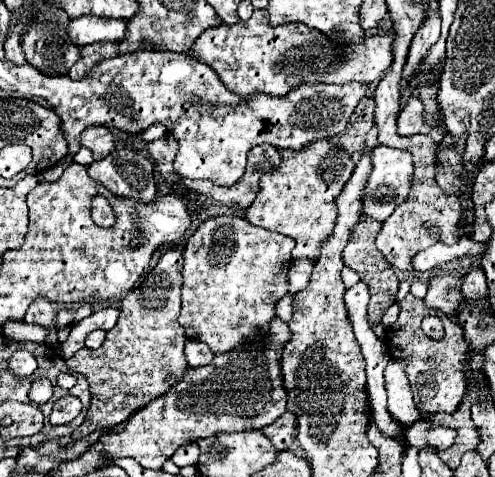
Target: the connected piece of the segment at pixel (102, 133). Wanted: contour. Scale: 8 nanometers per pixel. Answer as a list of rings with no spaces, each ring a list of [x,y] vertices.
[[[92,125],[86,127],[80,135],[80,145],[88,147],[90,151],[94,151],[96,159],[102,159],[108,155],[108,151],[114,149],[114,137],[106,127],[100,125]]]

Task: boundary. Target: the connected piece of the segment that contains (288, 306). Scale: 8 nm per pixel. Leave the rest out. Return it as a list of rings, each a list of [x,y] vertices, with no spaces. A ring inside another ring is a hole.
[[[292,293],[284,295],[278,305],[276,305],[276,315],[282,319],[282,321],[290,321],[292,319]]]

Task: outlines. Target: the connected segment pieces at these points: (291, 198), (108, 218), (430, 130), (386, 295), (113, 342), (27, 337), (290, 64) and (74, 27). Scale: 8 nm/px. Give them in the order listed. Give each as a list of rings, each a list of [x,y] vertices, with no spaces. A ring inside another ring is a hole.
[[[332,139],[314,141],[312,145],[308,145],[308,149],[302,151],[280,149],[280,155],[280,167],[260,179],[260,193],[246,209],[246,219],[252,225],[292,237],[296,241],[292,259],[318,259],[322,243],[332,235],[332,229],[336,225],[338,207],[334,201],[350,179],[354,163],[350,161],[350,155]]]
[[[102,195],[92,197],[92,221],[98,227],[112,227],[116,223],[116,215],[114,215],[108,199]]]
[[[414,95],[408,99],[406,107],[398,115],[398,133],[400,135],[424,133],[424,135],[430,135],[432,141],[436,141],[436,143],[440,143],[442,137],[446,135],[442,127],[438,129],[434,125],[426,125],[426,121],[424,121],[424,103]]]
[[[362,217],[362,219],[354,225],[352,237],[350,237],[350,241],[348,241],[346,249],[344,249],[344,265],[350,267],[350,269],[354,269],[358,275],[362,275],[362,279],[366,281],[366,285],[368,285],[368,289],[370,289],[370,295],[372,295],[372,297],[370,297],[370,303],[368,303],[368,323],[370,323],[370,325],[380,323],[384,311],[386,311],[392,303],[396,303],[396,293],[398,293],[398,277],[396,277],[392,265],[384,259],[384,255],[382,255],[382,253],[376,249],[376,245],[374,245],[374,239],[376,239],[380,227],[382,227],[382,223],[372,221],[370,217]]]
[[[168,249],[144,281],[122,299],[118,323],[106,333],[106,341],[98,349],[84,347],[66,359],[72,373],[82,373],[88,379],[92,395],[84,423],[72,433],[74,439],[84,439],[96,429],[110,431],[184,377],[188,369],[184,345],[188,339],[178,323],[180,287],[182,249]]]
[[[6,321],[2,325],[2,335],[12,341],[34,341],[42,343],[48,337],[50,329],[42,325],[32,325],[26,321]]]
[[[254,9],[248,21],[236,25],[220,23],[218,27],[206,29],[188,51],[200,63],[210,65],[224,85],[242,99],[250,99],[258,93],[282,97],[306,83],[372,83],[392,65],[394,31],[388,29],[380,35],[354,37],[346,47],[334,45],[328,35],[318,29],[310,29],[304,23],[290,23],[272,27],[268,23],[266,9]]]
[[[84,15],[78,19],[70,19],[68,37],[76,47],[86,47],[98,41],[122,43],[126,37],[126,29],[128,29],[126,19]]]

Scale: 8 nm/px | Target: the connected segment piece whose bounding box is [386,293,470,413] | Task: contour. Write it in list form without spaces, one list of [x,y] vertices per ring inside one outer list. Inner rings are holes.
[[[412,293],[404,297],[400,305],[400,315],[392,327],[388,327],[386,333],[386,345],[392,355],[392,359],[400,359],[406,363],[406,375],[414,393],[414,403],[420,411],[424,413],[454,413],[466,393],[466,377],[462,373],[464,361],[466,361],[466,351],[468,343],[464,339],[464,331],[454,319],[448,319],[442,311],[438,309],[428,309],[422,299],[416,299]],[[426,315],[436,315],[444,321],[446,333],[442,339],[430,339],[428,335],[422,333],[420,323]]]

